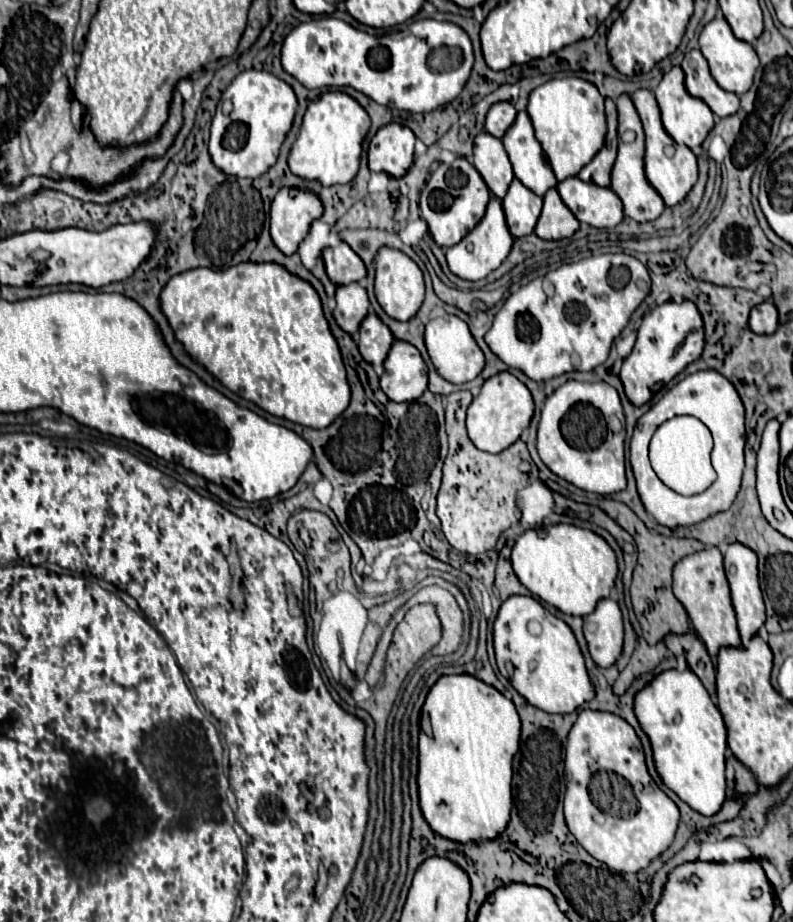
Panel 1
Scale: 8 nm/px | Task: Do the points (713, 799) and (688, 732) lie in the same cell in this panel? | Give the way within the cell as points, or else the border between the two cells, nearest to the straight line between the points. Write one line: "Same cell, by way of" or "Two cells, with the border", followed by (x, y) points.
Same cell, by way of (703, 766)

